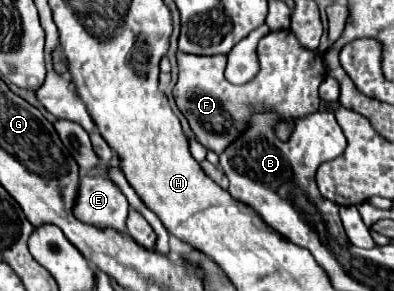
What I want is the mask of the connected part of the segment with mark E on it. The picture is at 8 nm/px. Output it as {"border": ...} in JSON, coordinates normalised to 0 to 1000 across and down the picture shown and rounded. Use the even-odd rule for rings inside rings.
{"border":[[[211,605],[185,735],[195,756],[241,784],[287,784],[322,797],[322,680],[272,605]]]}

